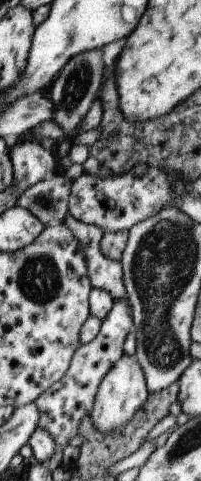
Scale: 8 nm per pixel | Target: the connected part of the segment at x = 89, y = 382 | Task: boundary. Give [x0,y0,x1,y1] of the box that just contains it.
[36,301,134,447]

